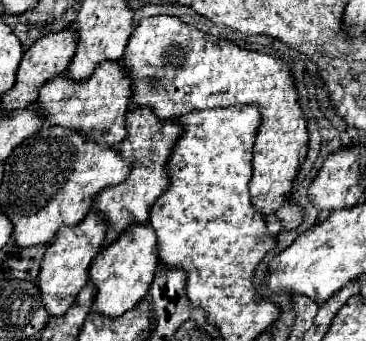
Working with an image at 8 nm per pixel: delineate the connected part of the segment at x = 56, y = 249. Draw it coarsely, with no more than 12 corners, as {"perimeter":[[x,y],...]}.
{"perimeter":[[106,222],[60,228],[38,274],[42,304],[64,316],[88,282]]}

